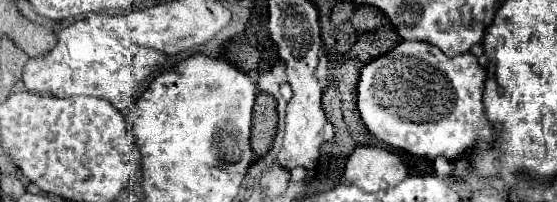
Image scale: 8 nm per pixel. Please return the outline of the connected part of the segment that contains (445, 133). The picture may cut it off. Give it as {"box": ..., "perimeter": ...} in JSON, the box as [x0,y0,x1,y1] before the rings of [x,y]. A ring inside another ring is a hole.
{"box":[357,41,495,159],"perimeter":[[[401,41],[393,51],[363,65],[357,85],[357,111],[367,131],[391,149],[427,159],[439,155],[457,159],[481,141],[495,141],[495,129],[485,117],[483,91],[485,69],[473,53],[447,57],[429,43]]]}

